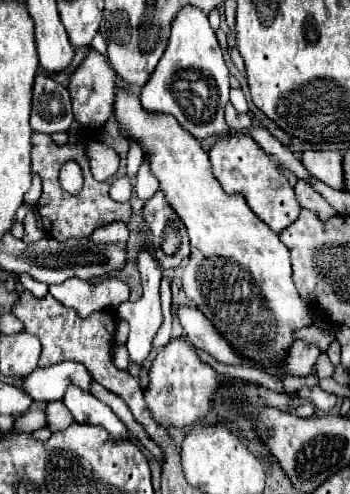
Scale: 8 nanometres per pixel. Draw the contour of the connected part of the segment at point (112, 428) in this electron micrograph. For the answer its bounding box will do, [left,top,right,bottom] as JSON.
[63,387,129,441]

